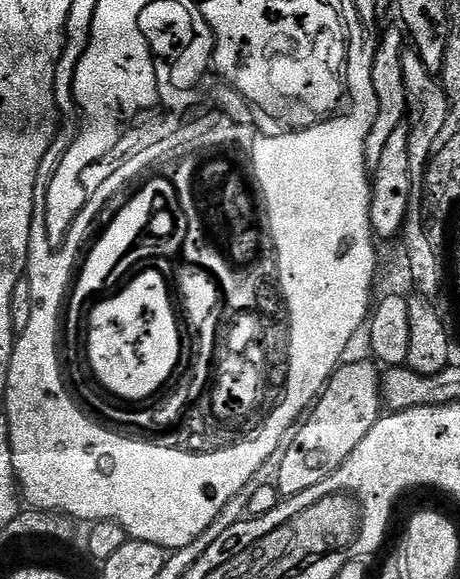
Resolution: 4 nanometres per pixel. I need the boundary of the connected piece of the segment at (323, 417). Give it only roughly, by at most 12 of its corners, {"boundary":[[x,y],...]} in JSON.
{"boundary":[[338,366],[275,484],[334,475],[383,414],[378,368]]}

